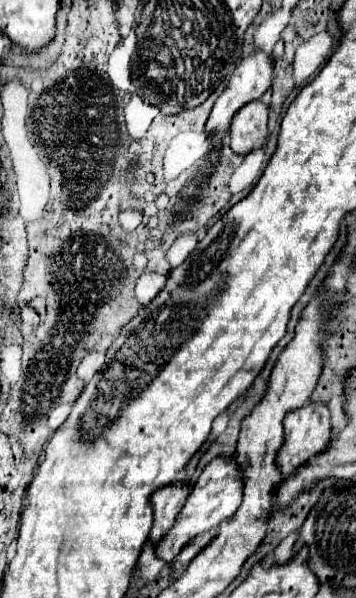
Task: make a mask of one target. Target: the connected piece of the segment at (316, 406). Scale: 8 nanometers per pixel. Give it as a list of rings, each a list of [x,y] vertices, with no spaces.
[[[307,403],[285,415],[285,445],[277,463],[283,479],[331,441],[331,411],[325,403]]]

